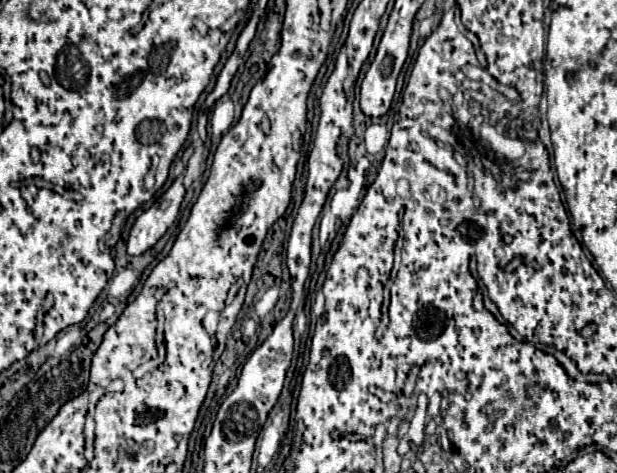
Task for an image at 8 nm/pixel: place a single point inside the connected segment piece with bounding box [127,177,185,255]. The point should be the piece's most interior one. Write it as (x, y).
(151, 225)

